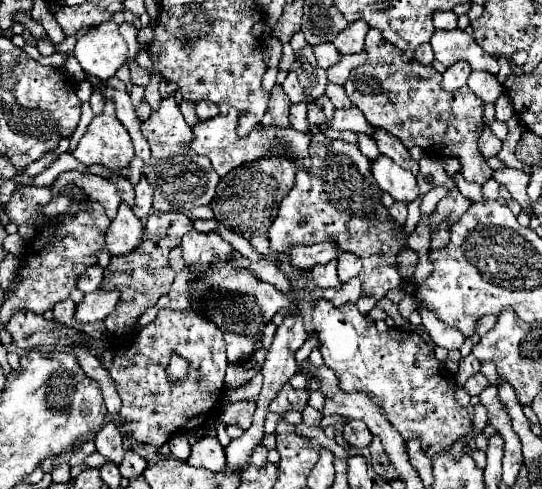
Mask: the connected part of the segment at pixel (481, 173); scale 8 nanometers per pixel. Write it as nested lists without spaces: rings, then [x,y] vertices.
[[[369,30],[365,38],[367,62],[361,64],[345,82],[349,100],[365,114],[367,122],[385,128],[401,138],[405,148],[419,146],[433,156],[457,156],[463,166],[463,176],[469,182],[485,184],[491,168],[478,150],[478,138],[483,128],[483,102],[467,88],[445,92],[441,88],[441,74],[433,66],[423,66],[413,58],[413,52],[397,50],[391,42],[381,38],[379,30]]]

